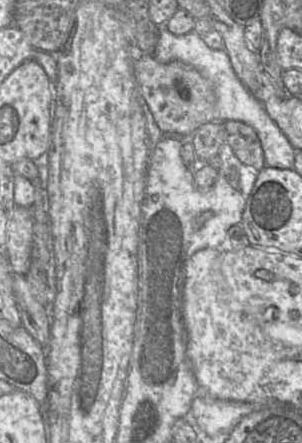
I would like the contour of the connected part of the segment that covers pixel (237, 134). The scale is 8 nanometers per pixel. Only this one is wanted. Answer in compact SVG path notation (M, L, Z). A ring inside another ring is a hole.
M226 121L224 128L226 143L244 165L257 173L265 168L264 152L254 128L239 121Z

